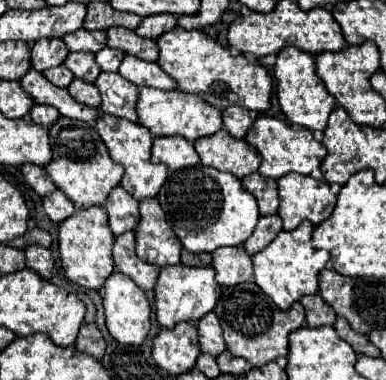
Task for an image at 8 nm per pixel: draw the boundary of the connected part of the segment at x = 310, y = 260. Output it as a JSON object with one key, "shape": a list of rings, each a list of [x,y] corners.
{"shape":[[[302,222],[296,230],[280,232],[274,242],[270,242],[262,252],[252,256],[256,284],[274,300],[280,310],[290,308],[302,296],[318,292],[318,274],[326,268],[330,254],[326,250],[316,250],[312,246],[314,224]]]}

